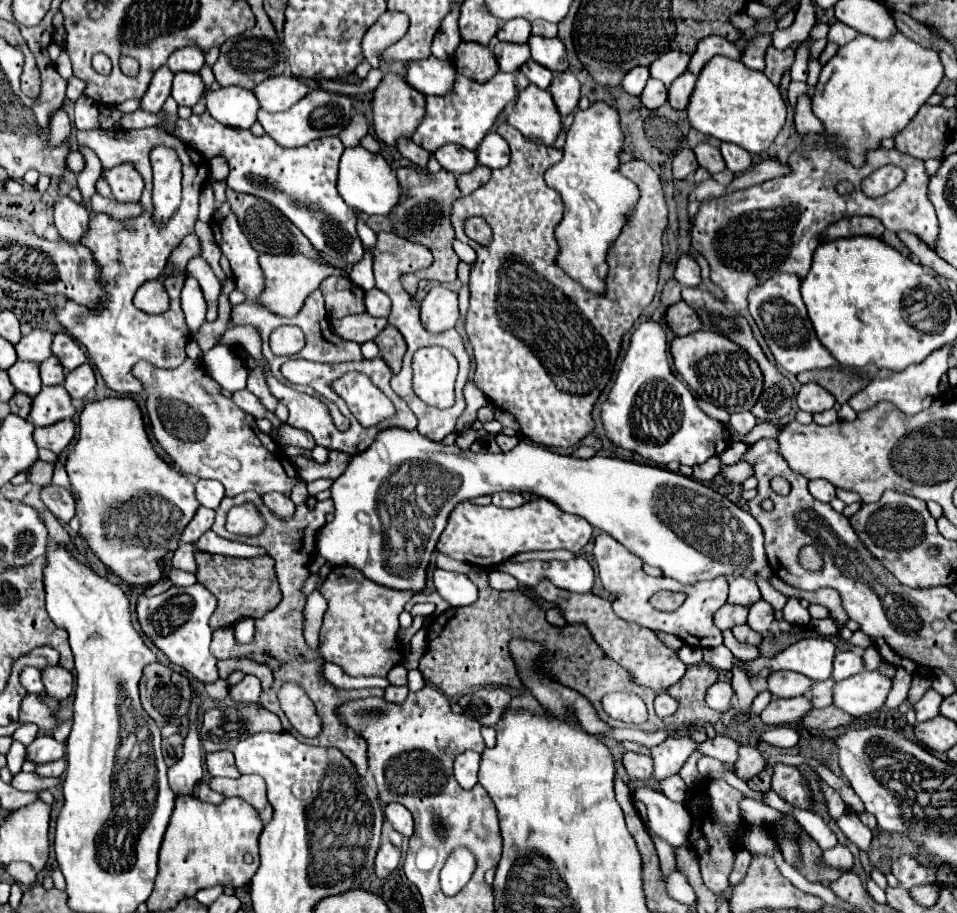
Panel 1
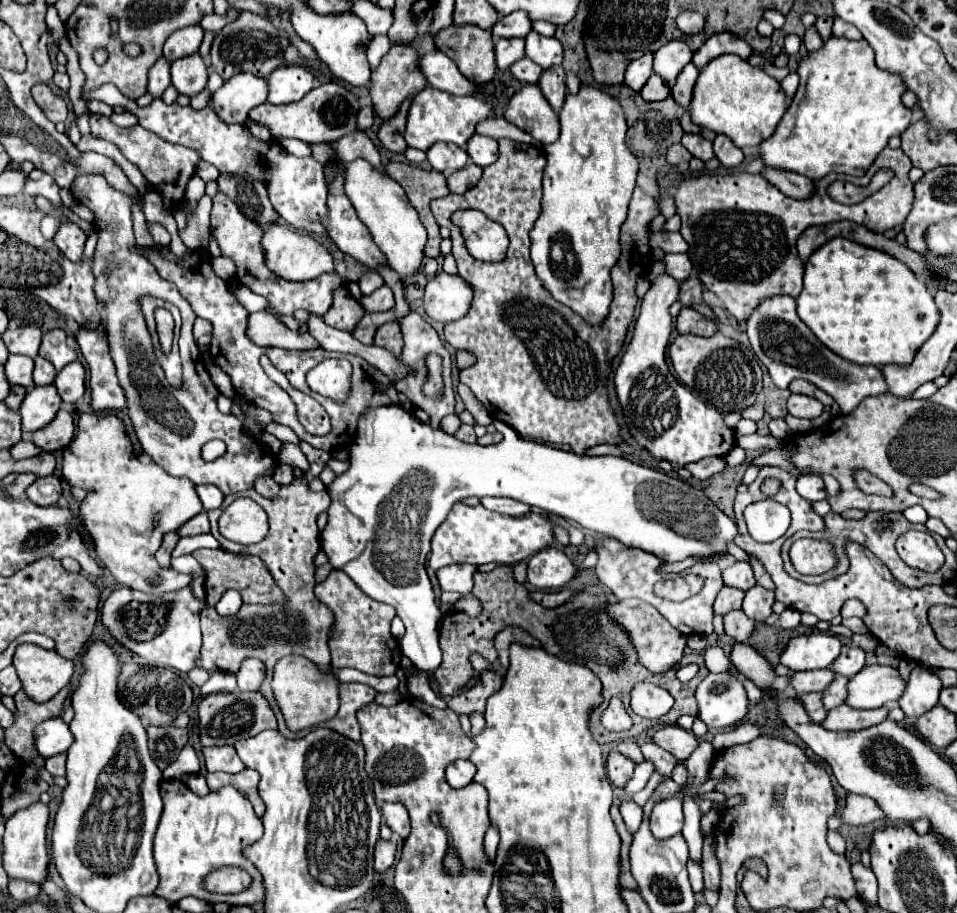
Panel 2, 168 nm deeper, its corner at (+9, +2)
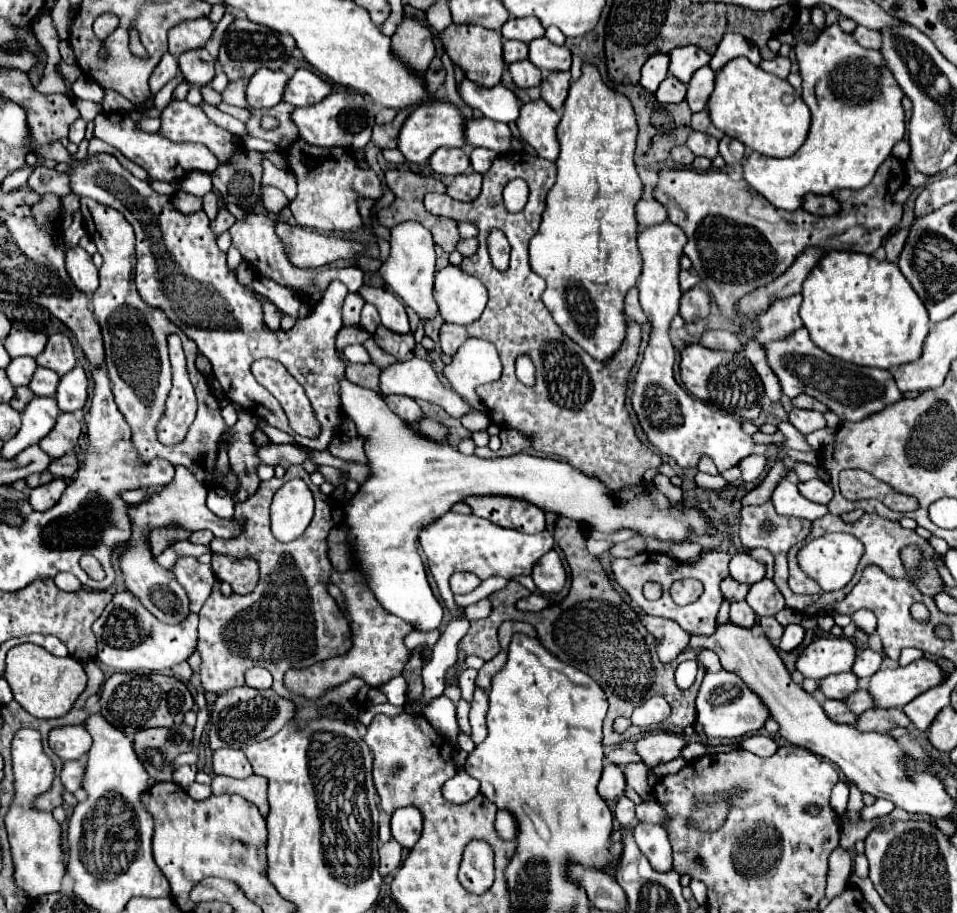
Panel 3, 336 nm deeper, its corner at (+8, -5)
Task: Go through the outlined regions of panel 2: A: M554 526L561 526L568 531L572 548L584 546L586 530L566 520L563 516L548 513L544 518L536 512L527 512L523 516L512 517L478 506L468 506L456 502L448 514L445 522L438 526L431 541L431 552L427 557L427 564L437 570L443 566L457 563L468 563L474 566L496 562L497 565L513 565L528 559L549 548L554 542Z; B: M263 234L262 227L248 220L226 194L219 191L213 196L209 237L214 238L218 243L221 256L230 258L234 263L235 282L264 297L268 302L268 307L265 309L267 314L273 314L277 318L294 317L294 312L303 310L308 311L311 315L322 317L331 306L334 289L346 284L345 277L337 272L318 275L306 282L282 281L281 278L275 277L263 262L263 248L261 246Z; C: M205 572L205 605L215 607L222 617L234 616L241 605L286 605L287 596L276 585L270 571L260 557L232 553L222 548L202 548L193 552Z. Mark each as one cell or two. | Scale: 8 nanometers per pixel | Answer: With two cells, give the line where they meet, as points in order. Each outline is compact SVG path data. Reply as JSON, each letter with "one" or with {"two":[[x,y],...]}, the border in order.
{"A":"one","B":"one","C":{"two":[[244,602],[239,593],[231,587],[220,597],[215,607]]}}

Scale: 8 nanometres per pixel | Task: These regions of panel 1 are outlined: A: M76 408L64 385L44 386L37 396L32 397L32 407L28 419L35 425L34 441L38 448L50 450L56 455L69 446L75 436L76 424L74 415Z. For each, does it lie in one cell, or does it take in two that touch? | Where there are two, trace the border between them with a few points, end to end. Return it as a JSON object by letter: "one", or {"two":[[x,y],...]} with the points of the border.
{"A":{"two":[[72,419],[66,418],[56,421],[51,425],[35,427]]}}

